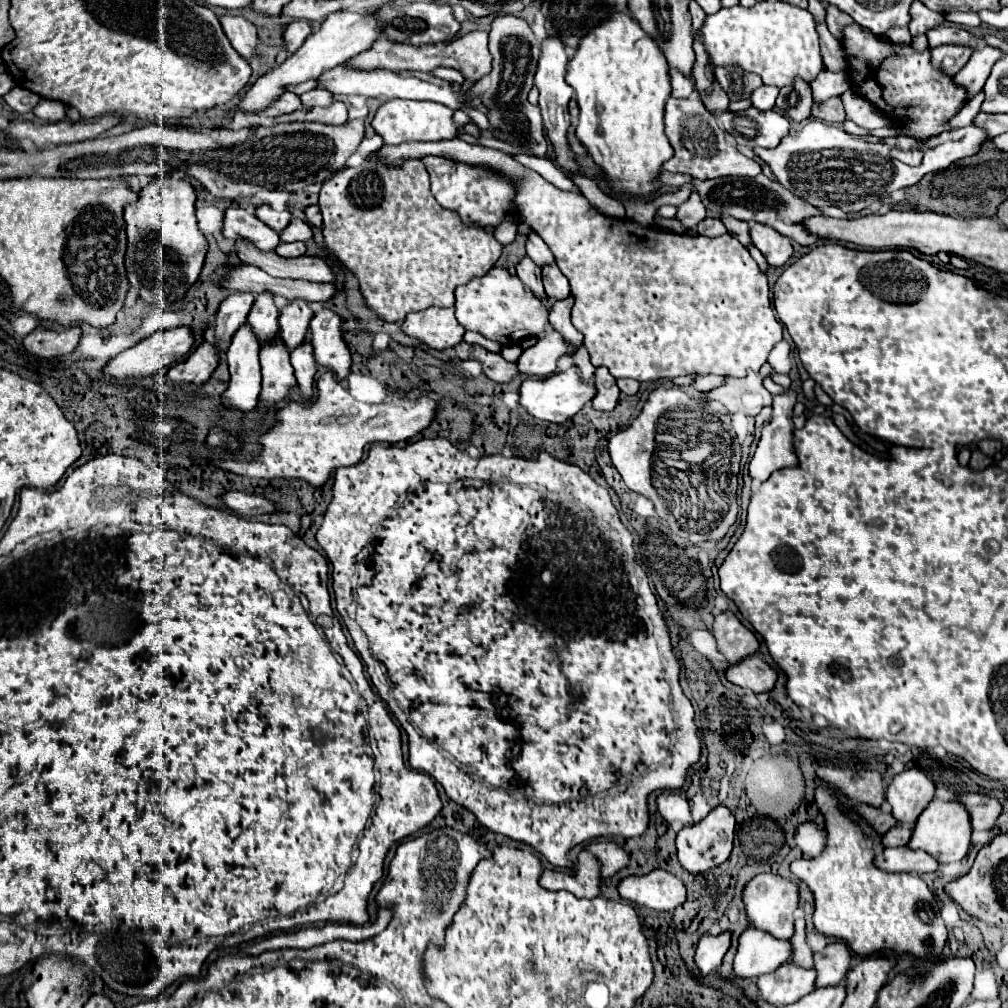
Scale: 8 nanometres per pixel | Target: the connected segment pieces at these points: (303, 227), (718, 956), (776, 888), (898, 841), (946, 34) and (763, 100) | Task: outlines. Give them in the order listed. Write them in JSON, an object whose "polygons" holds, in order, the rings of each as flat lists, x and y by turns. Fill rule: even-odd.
{"polygons":[[[294,218,294,220,288,224,288,228,280,234,280,242,298,242,298,240,306,242,306,240,310,240,310,238,312,238,312,228,310,228,310,224,306,224,306,222,298,220,298,218]],[[722,932,716,936,702,936,694,954,694,962,700,970,700,976,708,976,714,974,720,964,722,958,726,954,726,950,730,948,730,934]],[[758,874,742,890,742,902,748,916,748,926,770,932,780,940,788,940,794,934,794,910,798,906,798,884,778,874]],[[892,826,884,836,882,844,884,846,906,846,906,840,910,840,910,830,904,826]],[[940,24,932,30,926,32,930,46,942,46,942,44,954,44,954,46,968,46,972,50,976,50,980,44,984,44,982,38,970,34,968,30,960,28,960,26,948,26,948,24]],[[762,86,752,92,750,100,752,100,752,106,756,106,758,110,772,110,776,96,778,96,776,86]]]}

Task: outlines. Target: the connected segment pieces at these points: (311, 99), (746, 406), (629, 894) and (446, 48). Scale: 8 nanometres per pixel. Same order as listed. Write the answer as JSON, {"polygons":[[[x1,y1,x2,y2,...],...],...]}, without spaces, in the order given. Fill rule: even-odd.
{"polygons":[[[316,88,316,90,310,90,310,92,302,94,300,100,304,102,306,108,314,108,314,106,330,106,330,104,334,102,334,94,328,92,326,88]],[[766,362,760,370,760,374,748,374,744,378,736,376,724,376,724,384,702,392,706,404,716,402,718,406,724,406,730,414,744,412,748,416,756,416,764,406,772,404,772,394,762,386,766,376,772,376,774,368]],[[652,870,642,876,626,876,618,882,618,894,632,904,658,912,672,912,686,900,684,884,666,870]],[[474,30,464,34,462,38,456,38,452,42,444,42,444,44,434,44,434,46,408,46,408,44,390,44,384,36,378,38,372,48,368,48,366,52,360,52,358,56,354,56,352,60,346,62,350,68,354,70,362,70,362,72,370,72,370,70,390,70,390,72,404,72,404,70,420,70,420,72,432,72,438,66,448,66,454,68,458,72,462,72,462,76,466,76,466,80,470,82,478,82,482,76,490,74,492,70,492,56,488,52,488,32,482,30]]]}

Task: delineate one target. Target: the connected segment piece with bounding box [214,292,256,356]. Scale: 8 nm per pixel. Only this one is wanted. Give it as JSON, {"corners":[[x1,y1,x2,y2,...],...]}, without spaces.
{"corners":[[234,292,220,302,216,312,216,328,214,328,214,338,216,338,214,346,220,352,220,356,226,354,226,348,230,346,230,338,234,336,234,332,246,324,246,316,254,300,256,300,254,294]]}

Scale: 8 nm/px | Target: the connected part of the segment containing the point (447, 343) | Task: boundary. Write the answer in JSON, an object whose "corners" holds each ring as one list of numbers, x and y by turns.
{"corners":[[436,306,408,314,404,318,402,330,434,350,456,346,466,332,456,322,452,308,436,308]]}

